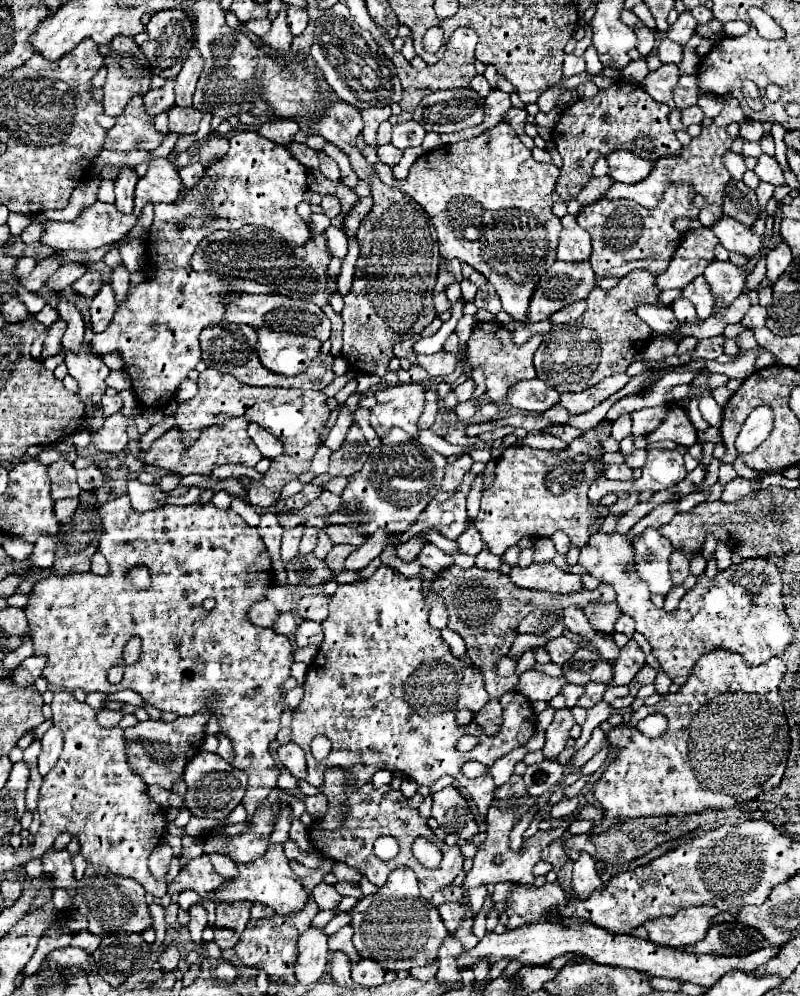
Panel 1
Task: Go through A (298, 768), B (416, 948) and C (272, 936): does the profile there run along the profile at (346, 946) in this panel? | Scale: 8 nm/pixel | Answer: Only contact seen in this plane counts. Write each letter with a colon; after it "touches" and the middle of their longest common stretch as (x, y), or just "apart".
A: apart
B: touches (352, 940)
C: apart

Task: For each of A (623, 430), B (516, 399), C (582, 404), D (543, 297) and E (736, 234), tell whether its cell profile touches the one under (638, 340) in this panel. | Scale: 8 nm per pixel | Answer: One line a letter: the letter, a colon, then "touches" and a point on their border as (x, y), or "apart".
A: apart
B: touches (548, 384)
C: touches (591, 385)
D: touches (589, 292)
E: apart

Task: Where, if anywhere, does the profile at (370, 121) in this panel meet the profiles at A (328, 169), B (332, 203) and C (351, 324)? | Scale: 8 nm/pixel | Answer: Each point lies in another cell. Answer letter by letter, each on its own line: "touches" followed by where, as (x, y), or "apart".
A: apart
B: apart
C: touches (362, 120)

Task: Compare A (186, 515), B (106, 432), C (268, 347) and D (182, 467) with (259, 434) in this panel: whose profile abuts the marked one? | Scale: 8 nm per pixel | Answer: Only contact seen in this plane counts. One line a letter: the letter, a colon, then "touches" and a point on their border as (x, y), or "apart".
A: apart
B: apart
C: apart
D: touches (253, 441)

